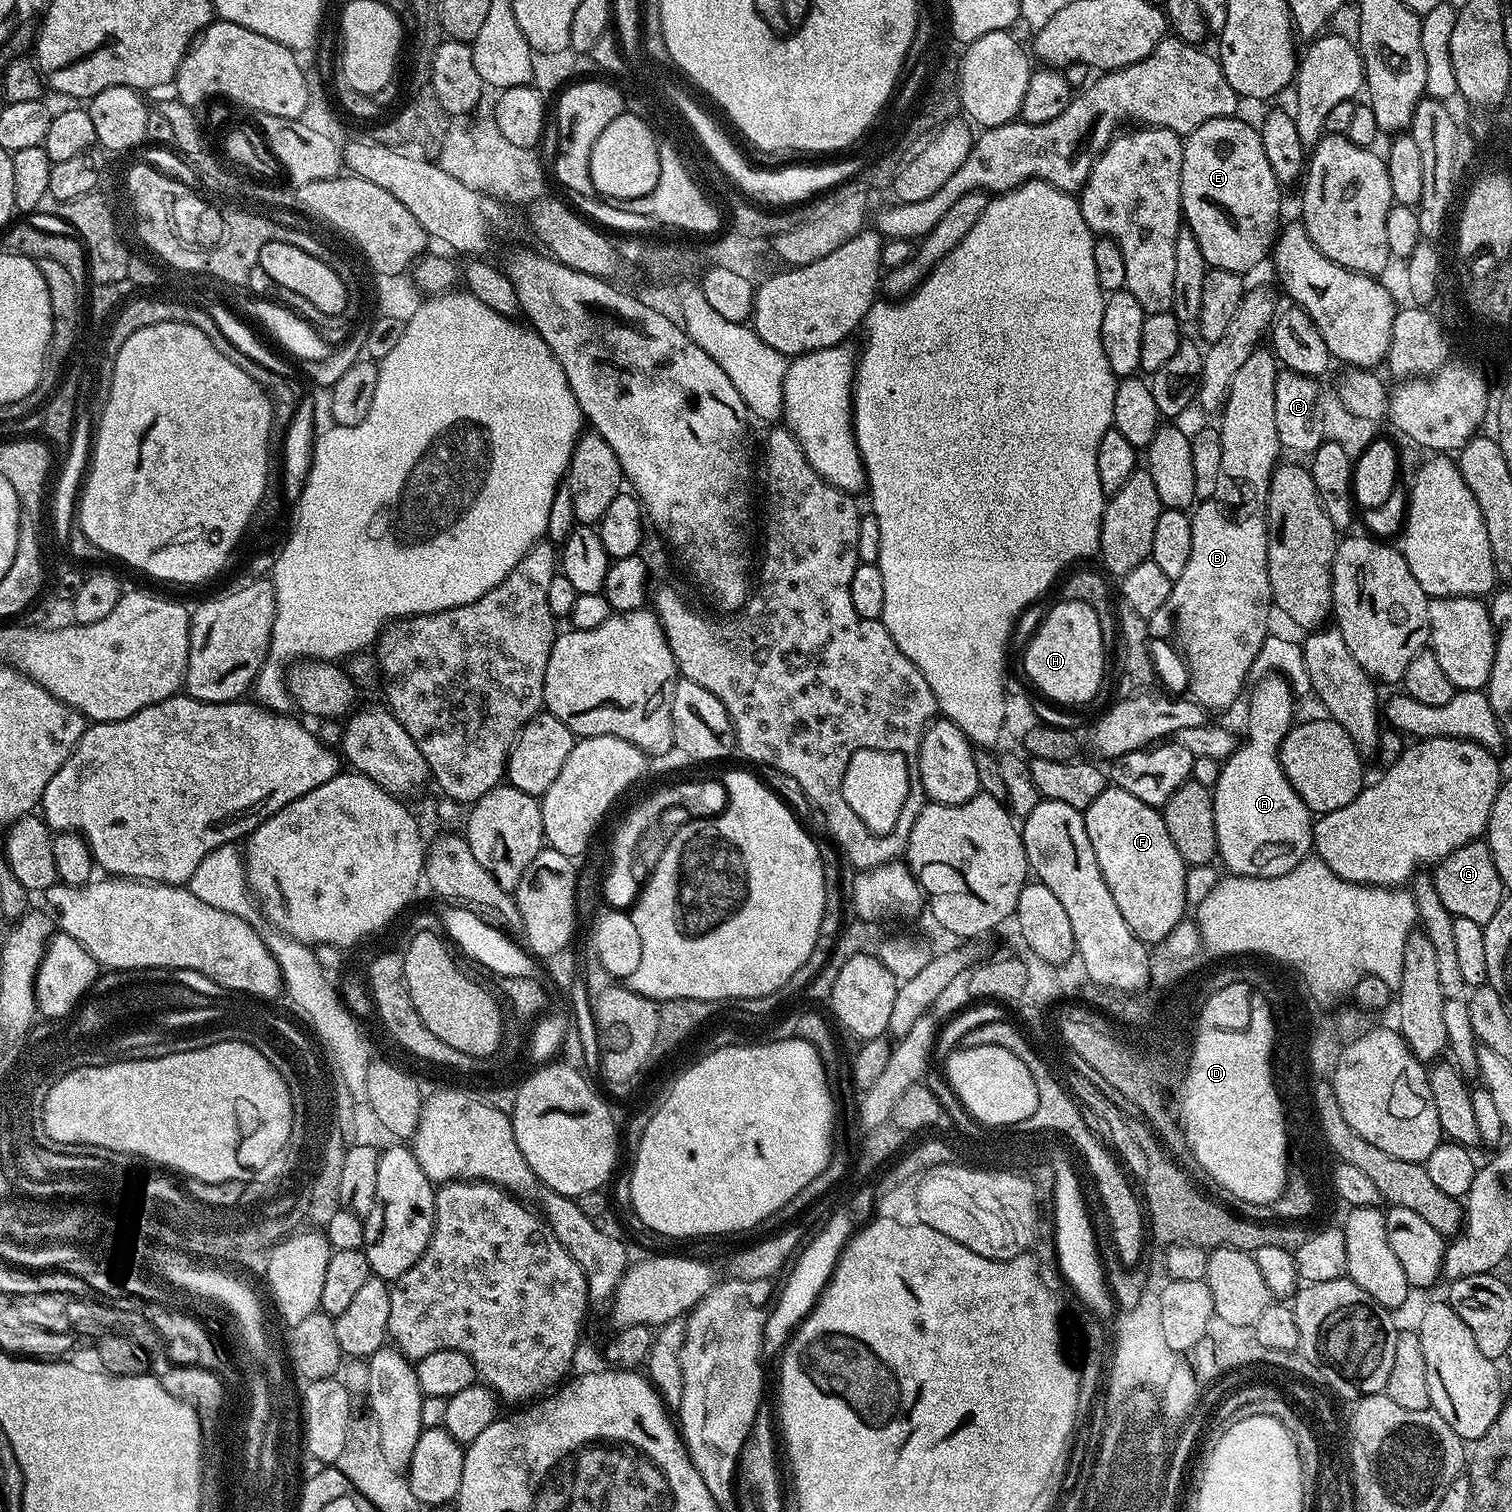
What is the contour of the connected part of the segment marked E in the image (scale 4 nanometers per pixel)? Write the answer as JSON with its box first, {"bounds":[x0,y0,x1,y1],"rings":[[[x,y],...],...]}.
{"bounds":[1180,116,1282,274],"rings":[[[1227,116],[1226,118],[1214,118],[1210,122],[1202,122],[1198,130],[1191,132],[1189,136],[1183,137],[1184,149],[1182,150],[1182,174],[1180,175],[1180,211],[1182,213],[1183,223],[1198,238],[1198,246],[1202,250],[1202,258],[1206,258],[1209,268],[1221,268],[1230,270],[1237,274],[1245,274],[1251,268],[1259,266],[1263,260],[1269,259],[1273,244],[1276,243],[1277,235],[1282,227],[1280,220],[1280,192],[1282,186],[1274,178],[1274,170],[1270,170],[1270,162],[1266,158],[1266,150],[1262,150],[1262,138],[1259,131],[1246,122],[1242,122],[1236,116]]]}

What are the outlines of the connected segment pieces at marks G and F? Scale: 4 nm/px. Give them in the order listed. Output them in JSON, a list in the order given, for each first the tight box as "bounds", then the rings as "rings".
[{"bounds":[1434,842,1506,925],"rings":[[[1473,842],[1451,852],[1435,865],[1434,879],[1438,898],[1442,898],[1442,906],[1446,906],[1453,918],[1471,918],[1482,925],[1494,918],[1494,910],[1498,910],[1506,895],[1502,878],[1494,866],[1492,851],[1484,842]]]},{"bounds":[1083,786,1188,945],"rings":[[[1109,786],[1105,788],[1090,806],[1083,809],[1086,822],[1086,834],[1090,834],[1090,846],[1094,846],[1094,858],[1098,858],[1098,870],[1102,870],[1102,878],[1114,894],[1114,902],[1118,902],[1118,910],[1122,910],[1122,918],[1126,918],[1126,926],[1145,945],[1159,945],[1185,919],[1184,907],[1188,904],[1188,872],[1182,854],[1170,842],[1170,834],[1166,830],[1163,815],[1153,805],[1142,802],[1142,798],[1134,798],[1134,794],[1126,794],[1126,790]]]}]

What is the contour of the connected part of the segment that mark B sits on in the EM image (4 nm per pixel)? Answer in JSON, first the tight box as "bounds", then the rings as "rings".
{"bounds":[1168,346,1282,713],"rings":[[[1261,346],[1257,348],[1254,354],[1250,354],[1250,358],[1246,358],[1238,374],[1234,374],[1234,382],[1228,391],[1228,402],[1222,409],[1221,418],[1218,421],[1220,429],[1220,437],[1222,438],[1222,476],[1218,482],[1218,490],[1216,495],[1200,500],[1195,505],[1192,517],[1192,541],[1190,542],[1190,559],[1186,562],[1186,570],[1182,570],[1182,574],[1174,581],[1172,585],[1172,593],[1168,599],[1171,607],[1176,607],[1176,624],[1184,631],[1184,648],[1183,655],[1186,657],[1187,668],[1189,672],[1189,684],[1191,699],[1201,704],[1209,713],[1220,712],[1223,708],[1228,708],[1236,699],[1245,691],[1246,685],[1249,683],[1252,663],[1258,656],[1258,652],[1262,649],[1263,642],[1270,635],[1268,629],[1268,619],[1274,613],[1274,605],[1272,603],[1272,591],[1270,590],[1270,578],[1268,577],[1268,483],[1272,477],[1272,471],[1281,459],[1282,445],[1278,438],[1278,422],[1274,422],[1274,382],[1276,381],[1276,373],[1278,371],[1278,361],[1267,347]]]}

